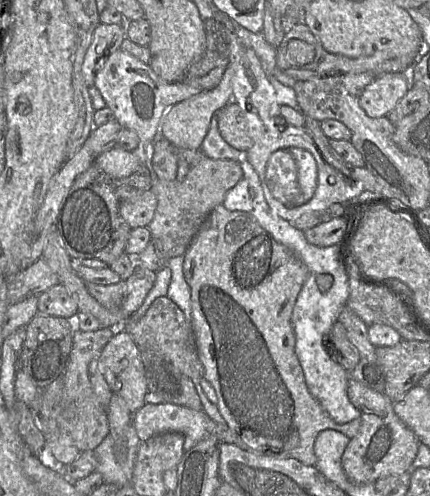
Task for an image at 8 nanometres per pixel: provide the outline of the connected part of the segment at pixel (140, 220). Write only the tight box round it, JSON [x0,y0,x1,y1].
[119,190,157,228]

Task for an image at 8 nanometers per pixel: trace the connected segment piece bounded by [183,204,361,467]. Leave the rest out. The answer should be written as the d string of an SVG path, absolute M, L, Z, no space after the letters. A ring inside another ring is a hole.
M223 204L212 210L183 257L183 275L191 289L191 326L194 332L198 357L204 369L203 377L214 388L219 413L227 426L240 439L241 445L251 452L279 458L296 459L305 465L315 467L314 443L320 432L323 430L336 430L350 439L354 438L360 430L361 420L355 419L345 424L339 424L324 411L307 388L304 373L295 352L296 338L291 317L297 297L308 276L305 264L289 248L276 241L265 231L251 214L244 211L229 211Z

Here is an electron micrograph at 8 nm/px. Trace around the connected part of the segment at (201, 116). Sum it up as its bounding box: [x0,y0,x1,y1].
[160,65,235,150]

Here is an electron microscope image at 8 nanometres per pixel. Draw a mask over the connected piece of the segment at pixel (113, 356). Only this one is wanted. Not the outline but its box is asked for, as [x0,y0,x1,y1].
[98,331,148,415]

